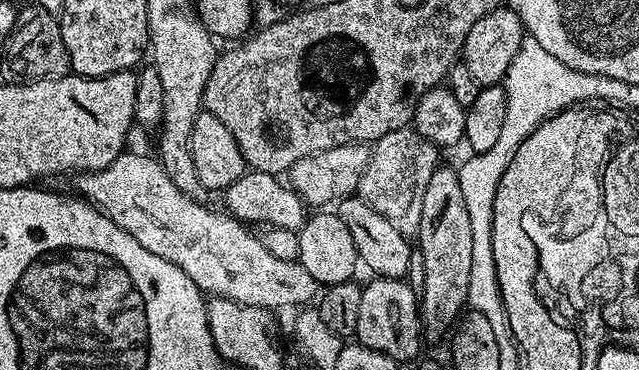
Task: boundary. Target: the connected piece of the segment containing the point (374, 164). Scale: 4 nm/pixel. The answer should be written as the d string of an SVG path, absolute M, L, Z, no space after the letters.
M404 128L381 136L370 147L369 164L359 181L358 197L369 204L369 208L381 212L401 236L411 240L421 228L421 207L425 200L425 187L429 185L429 176L440 165L440 147L434 146L425 136L413 128Z

